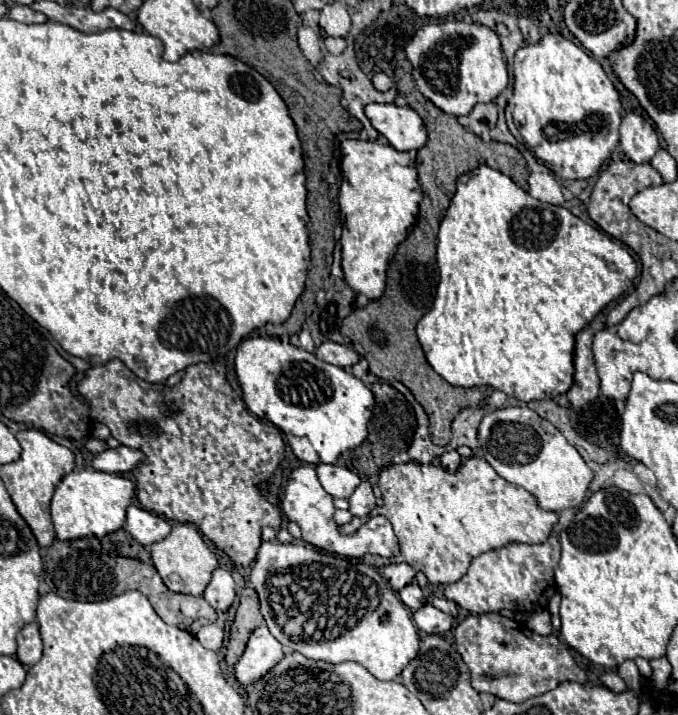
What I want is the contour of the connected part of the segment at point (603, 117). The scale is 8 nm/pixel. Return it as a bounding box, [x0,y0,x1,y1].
[506,34,622,178]

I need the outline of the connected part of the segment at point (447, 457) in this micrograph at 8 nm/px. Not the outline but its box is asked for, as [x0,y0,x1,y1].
[440,450,462,472]

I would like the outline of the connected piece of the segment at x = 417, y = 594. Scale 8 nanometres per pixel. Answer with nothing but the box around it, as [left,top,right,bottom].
[398,580,424,610]

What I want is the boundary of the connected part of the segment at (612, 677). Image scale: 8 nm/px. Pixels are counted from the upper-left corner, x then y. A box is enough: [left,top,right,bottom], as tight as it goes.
[602,670,626,692]

